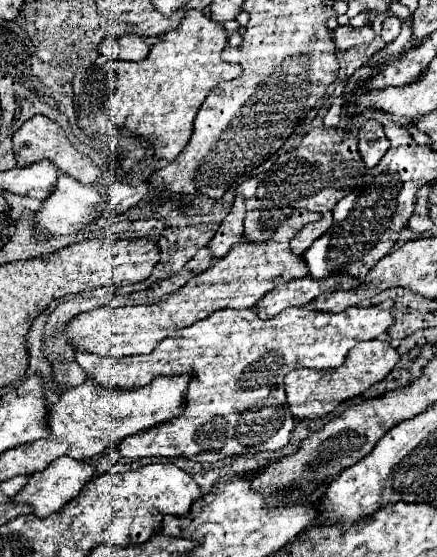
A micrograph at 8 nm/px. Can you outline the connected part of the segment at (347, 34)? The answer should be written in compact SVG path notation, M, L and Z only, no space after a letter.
M344 25L344 27L336 27L332 31L332 41L334 41L338 51L346 51L358 43L370 43L372 39L374 39L374 33L370 27L364 27L360 31L360 29L354 29L350 25Z

